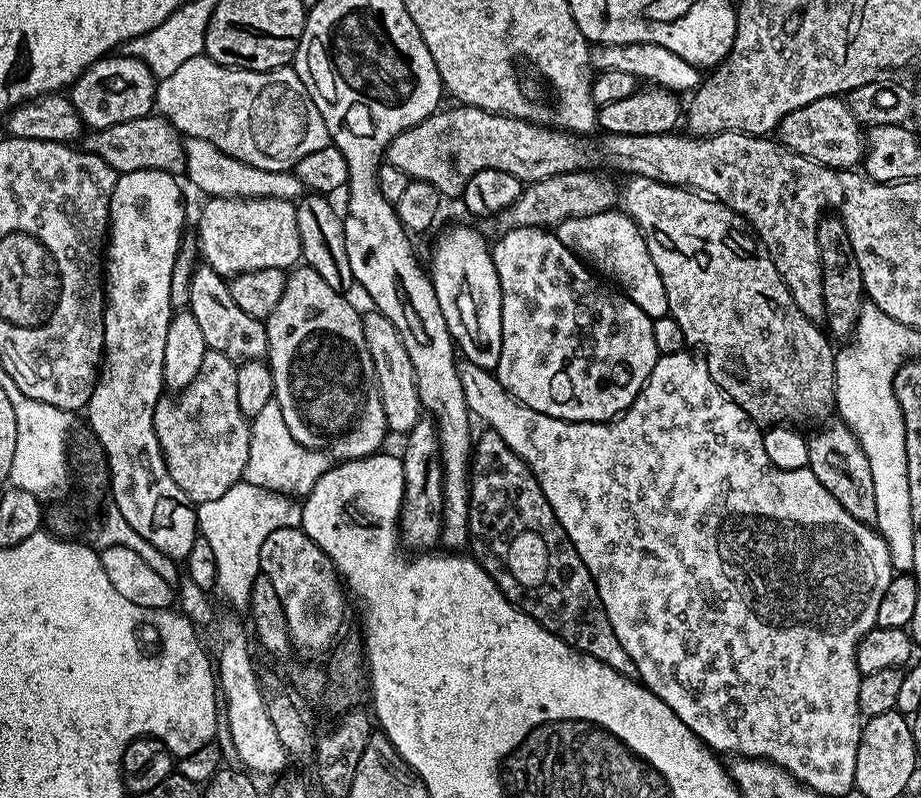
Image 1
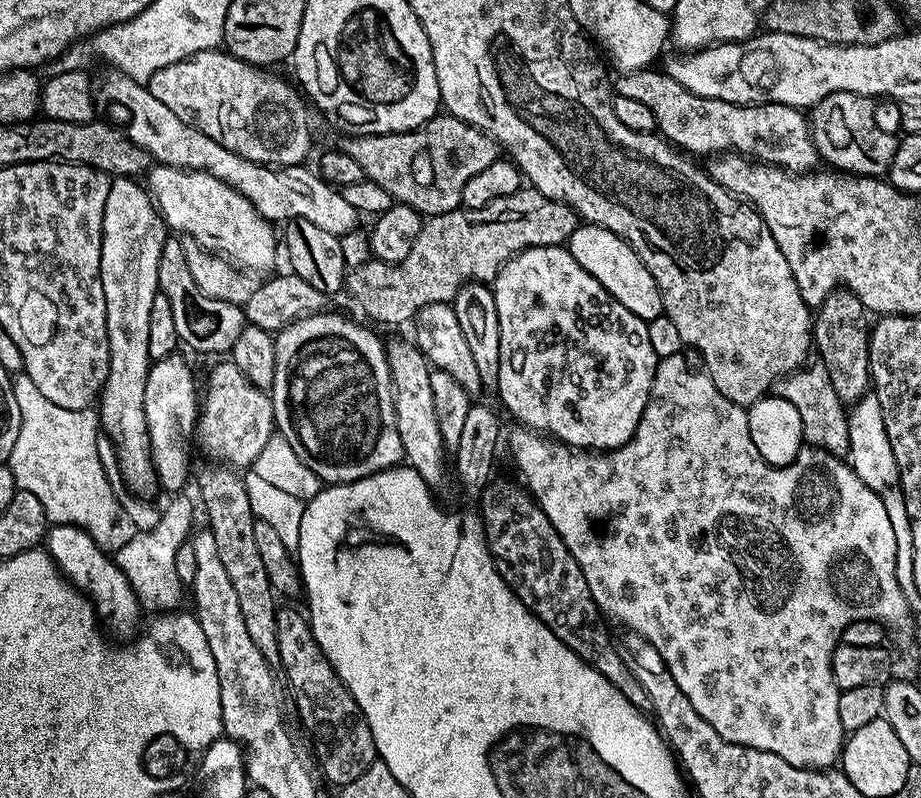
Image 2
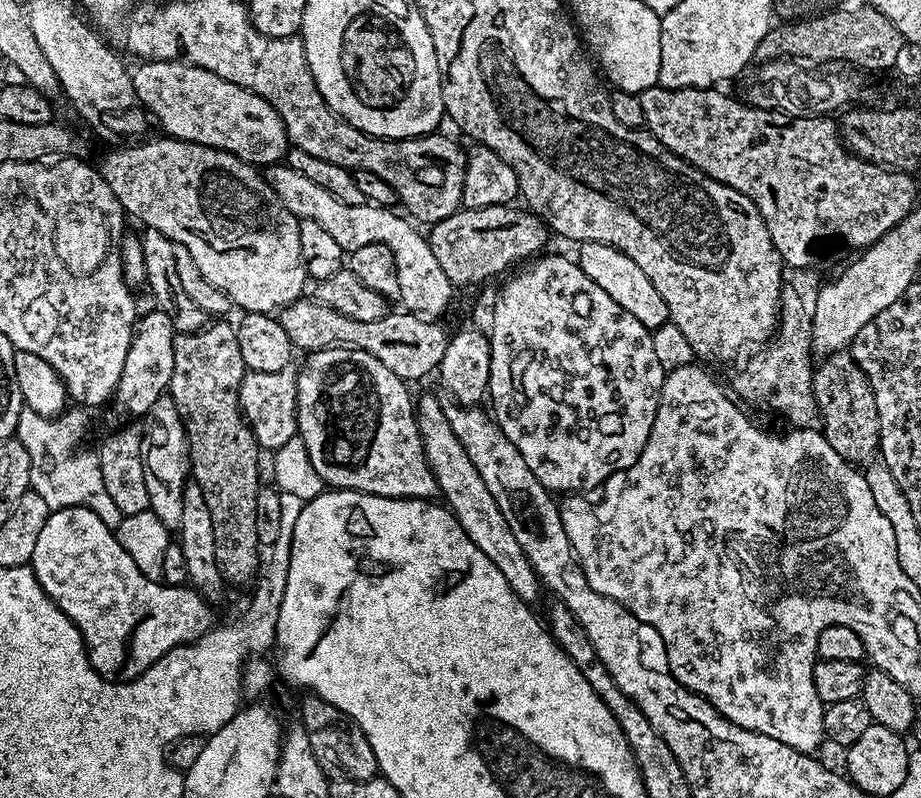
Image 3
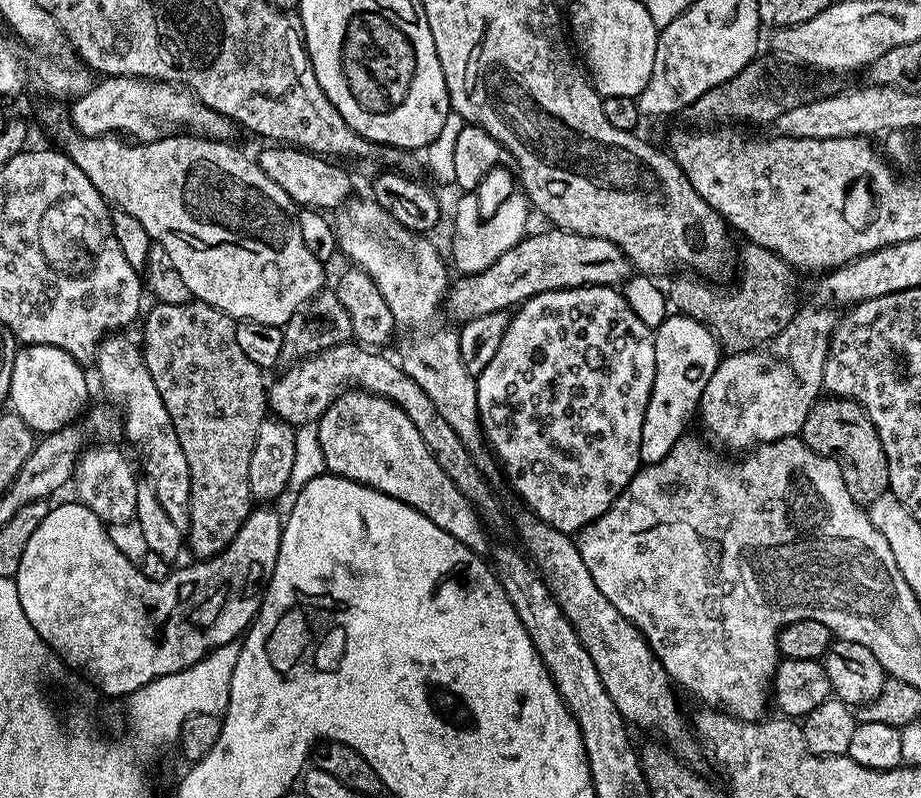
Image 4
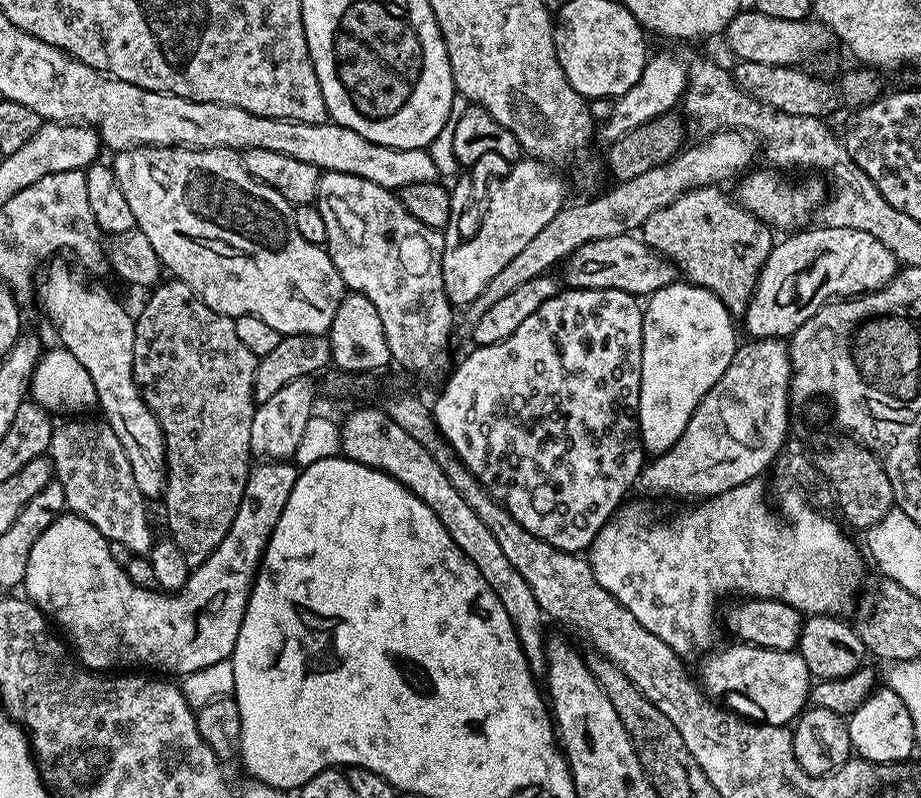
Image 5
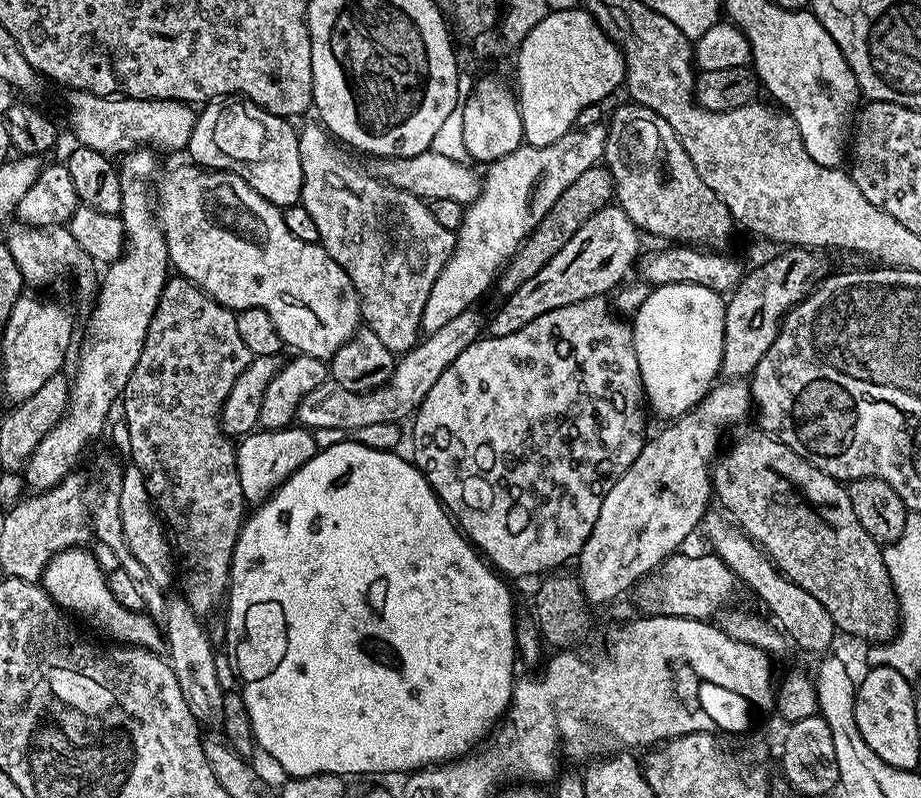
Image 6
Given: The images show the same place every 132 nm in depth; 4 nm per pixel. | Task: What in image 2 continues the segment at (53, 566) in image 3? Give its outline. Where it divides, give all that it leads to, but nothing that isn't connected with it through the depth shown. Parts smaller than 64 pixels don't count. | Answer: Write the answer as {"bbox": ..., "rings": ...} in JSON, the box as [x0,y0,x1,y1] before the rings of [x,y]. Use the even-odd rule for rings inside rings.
{"bbox":[46,524,142,642],"rings":[[[54,524],[46,533],[46,551],[60,569],[61,576],[91,600],[106,632],[108,627],[109,637],[117,636],[120,642],[128,642],[137,635],[142,616],[139,600],[131,589],[126,574],[119,569],[109,553],[97,546],[94,538],[90,538],[84,530],[73,524]]]}

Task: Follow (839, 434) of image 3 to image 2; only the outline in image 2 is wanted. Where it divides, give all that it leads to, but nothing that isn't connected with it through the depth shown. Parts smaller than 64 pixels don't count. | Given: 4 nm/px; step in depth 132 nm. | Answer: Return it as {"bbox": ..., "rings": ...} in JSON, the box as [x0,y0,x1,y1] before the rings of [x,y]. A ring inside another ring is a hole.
{"bbox":[814,286,870,406],"rings":[[[843,286],[836,288],[829,296],[821,302],[819,308],[814,312],[814,352],[819,363],[826,366],[826,374],[830,374],[830,386],[834,386],[834,394],[838,396],[841,403],[851,406],[863,398],[870,388],[870,373],[868,363],[868,338],[870,335],[870,313],[864,304],[857,298],[849,288]]]}

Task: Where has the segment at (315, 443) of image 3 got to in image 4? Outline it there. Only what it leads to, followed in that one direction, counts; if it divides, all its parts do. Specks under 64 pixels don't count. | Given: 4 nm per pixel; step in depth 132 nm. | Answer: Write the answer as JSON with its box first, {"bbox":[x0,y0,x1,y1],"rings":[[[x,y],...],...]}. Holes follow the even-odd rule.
{"bbox":[316,390,490,554],"rings":[[[345,390],[336,396],[327,410],[320,415],[316,429],[318,442],[322,444],[324,466],[331,475],[365,484],[367,488],[378,490],[390,498],[398,498],[414,510],[426,514],[426,518],[430,518],[434,526],[439,526],[441,530],[446,530],[446,534],[458,538],[458,542],[462,542],[462,546],[466,546],[470,551],[481,554],[489,551],[490,543],[488,544],[488,536],[484,533],[486,526],[480,513],[465,498],[462,490],[458,490],[458,486],[450,482],[446,470],[438,466],[426,442],[422,442],[418,426],[414,426],[414,422],[410,422],[410,418],[406,418],[406,414],[394,402],[390,402],[385,396],[375,396],[373,392]]]}

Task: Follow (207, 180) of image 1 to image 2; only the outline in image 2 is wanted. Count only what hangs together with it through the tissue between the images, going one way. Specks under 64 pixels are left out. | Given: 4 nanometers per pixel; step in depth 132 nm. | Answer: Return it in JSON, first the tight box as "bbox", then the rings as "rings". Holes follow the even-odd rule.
{"bbox":[94,70,361,236],"rings":[[[115,70],[105,71],[104,81],[98,84],[94,92],[96,107],[101,113],[109,112],[117,125],[123,126],[137,146],[146,150],[149,157],[157,165],[169,164],[171,168],[186,168],[189,172],[205,172],[214,174],[226,186],[238,190],[250,200],[254,210],[273,222],[287,222],[306,218],[306,222],[314,222],[328,234],[345,236],[347,232],[357,231],[361,213],[346,202],[341,189],[327,184],[315,171],[308,166],[269,166],[250,162],[234,150],[226,150],[214,138],[202,134],[194,126],[182,122],[174,110],[170,110],[150,90],[138,82],[134,82],[126,74]]]}

